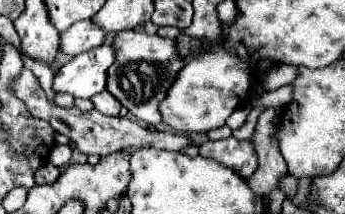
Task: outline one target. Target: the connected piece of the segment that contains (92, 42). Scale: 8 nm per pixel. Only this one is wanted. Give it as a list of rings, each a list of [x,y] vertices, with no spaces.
[[[83,20],[79,24],[73,24],[65,32],[61,32],[59,50],[63,54],[77,56],[95,46],[101,46],[103,40],[105,40],[105,32],[99,32],[99,28],[95,28],[95,24],[91,24],[91,20]]]

